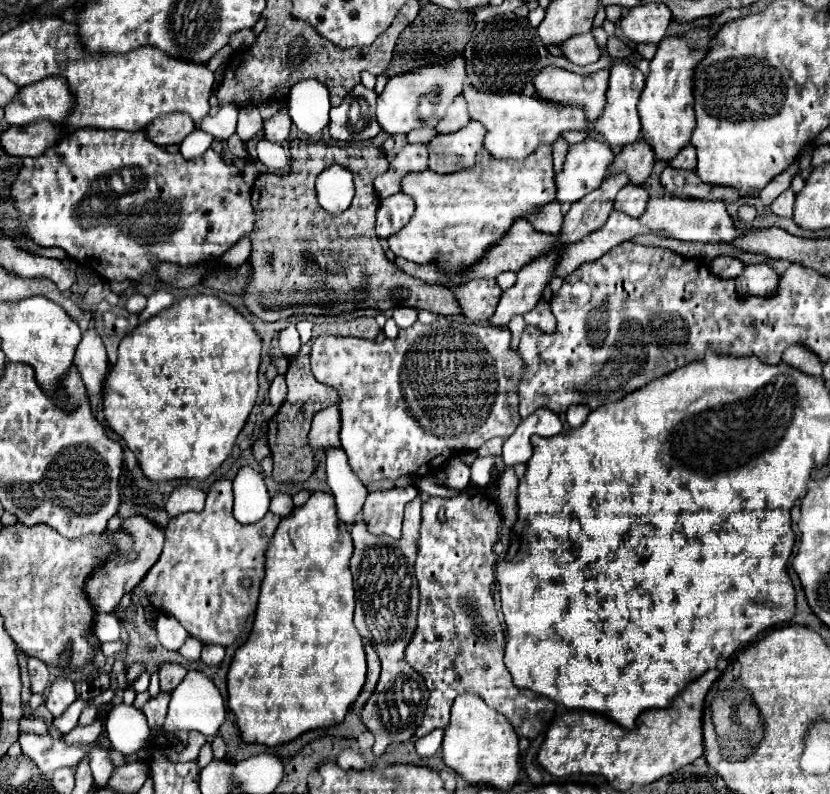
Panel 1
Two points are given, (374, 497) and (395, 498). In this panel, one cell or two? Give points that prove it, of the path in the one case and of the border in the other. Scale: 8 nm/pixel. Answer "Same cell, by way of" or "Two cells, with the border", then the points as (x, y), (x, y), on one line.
Same cell, by way of (384, 500)

